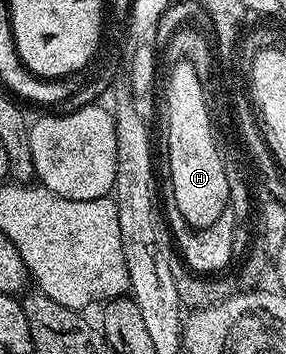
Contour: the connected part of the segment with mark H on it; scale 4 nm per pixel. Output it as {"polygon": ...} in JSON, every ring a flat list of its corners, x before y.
{"polygon":[[177,62,172,68,173,71,168,75,168,88,164,91,164,107,168,110,168,179,172,182,172,200,171,202,178,209,178,213,182,213,182,217,188,223,189,227,209,227,214,225,214,221,218,221,218,217,222,217,224,211,229,210,229,195,226,181,226,173,224,172,224,165,226,162,225,156,220,156,220,151,216,148,216,135,212,132,212,125,214,125,214,118,211,112,208,111,207,105,204,103,202,82,199,81,199,76,195,73,194,66,188,62]]}

